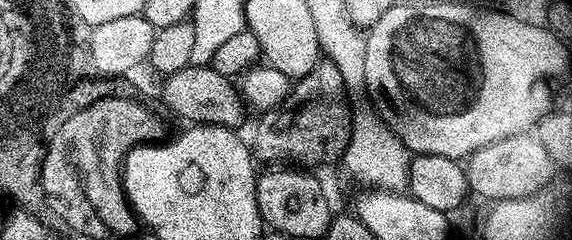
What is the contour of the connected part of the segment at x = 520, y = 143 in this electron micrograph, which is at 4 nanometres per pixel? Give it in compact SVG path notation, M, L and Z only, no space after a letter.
M511 136L498 142L490 142L490 146L482 146L474 150L463 161L464 182L467 191L477 192L487 202L522 198L540 191L545 187L548 175L554 172L554 165L547 154L538 146L534 136Z

